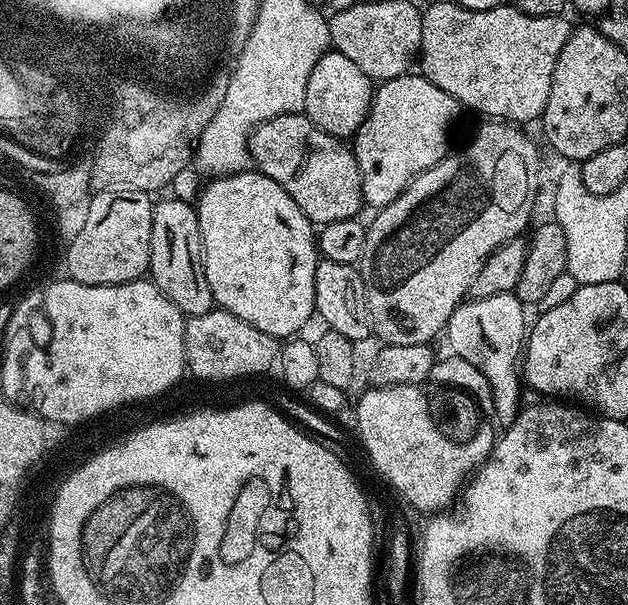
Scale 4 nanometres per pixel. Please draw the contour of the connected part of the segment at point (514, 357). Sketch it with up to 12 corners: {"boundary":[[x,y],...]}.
{"boundary":[[473,297],[449,317],[454,354],[487,375],[494,418],[523,408],[526,306]]}

